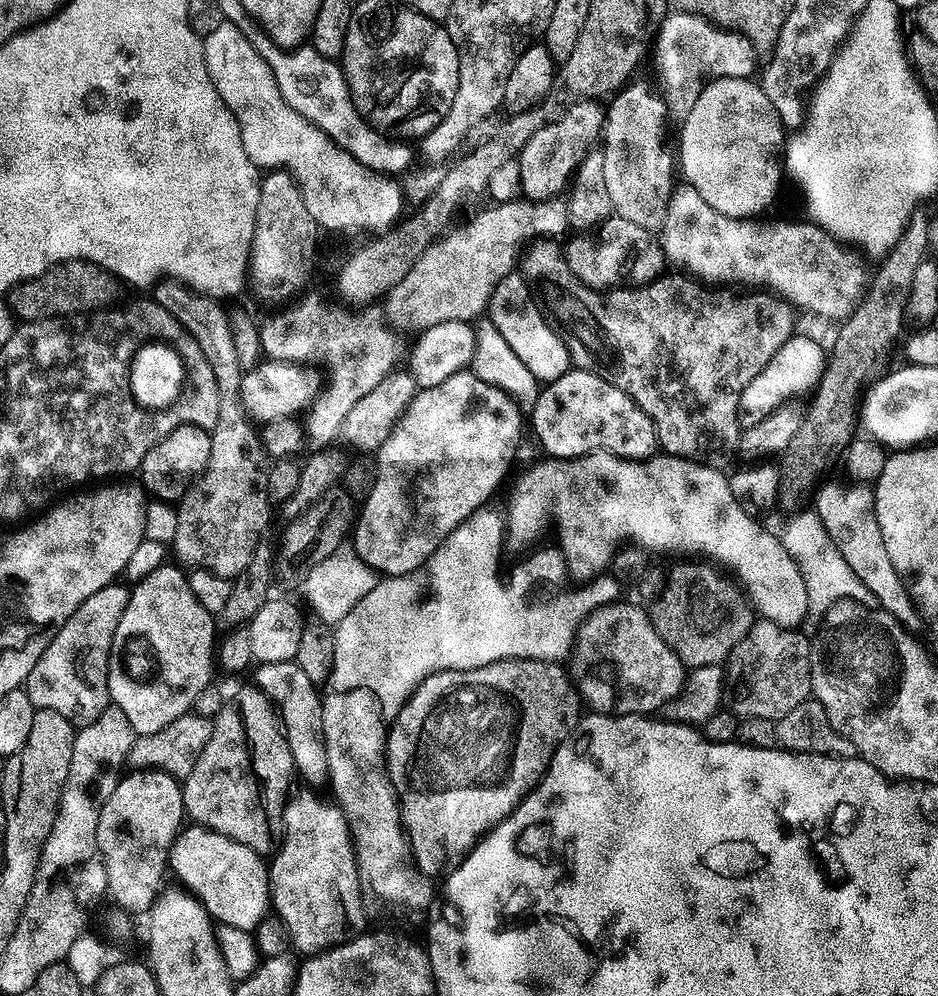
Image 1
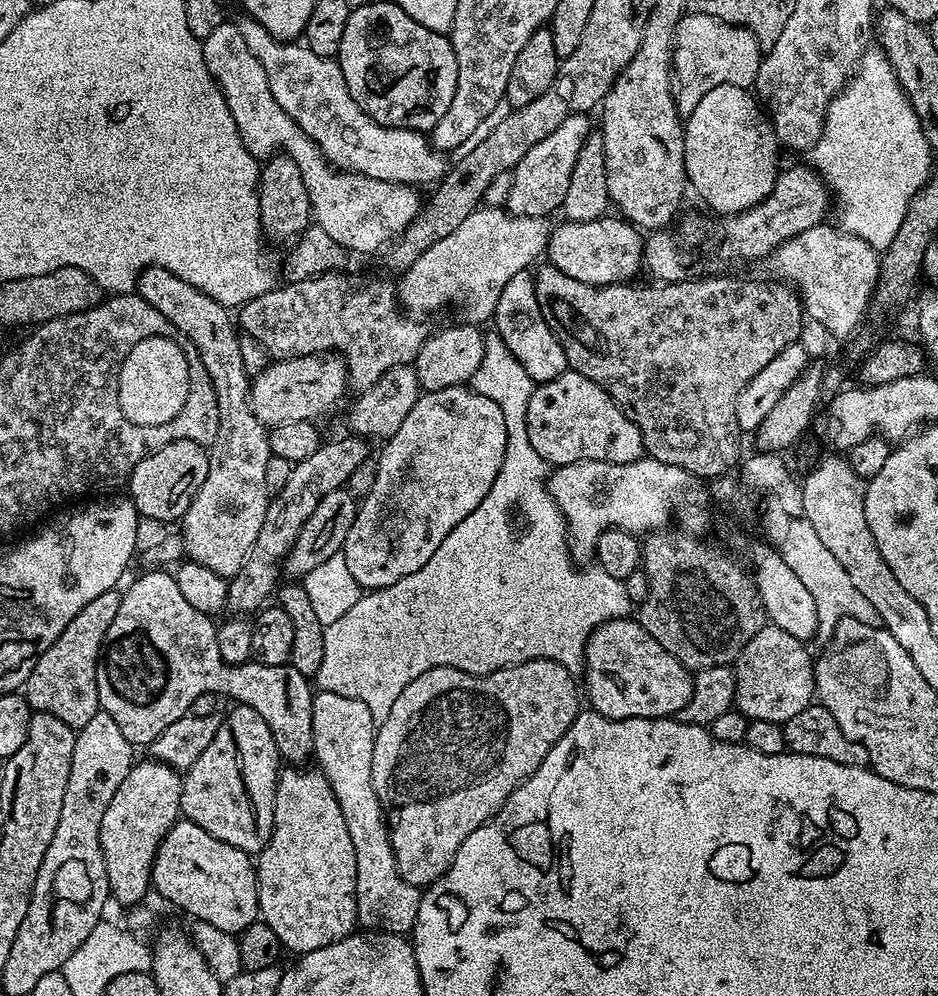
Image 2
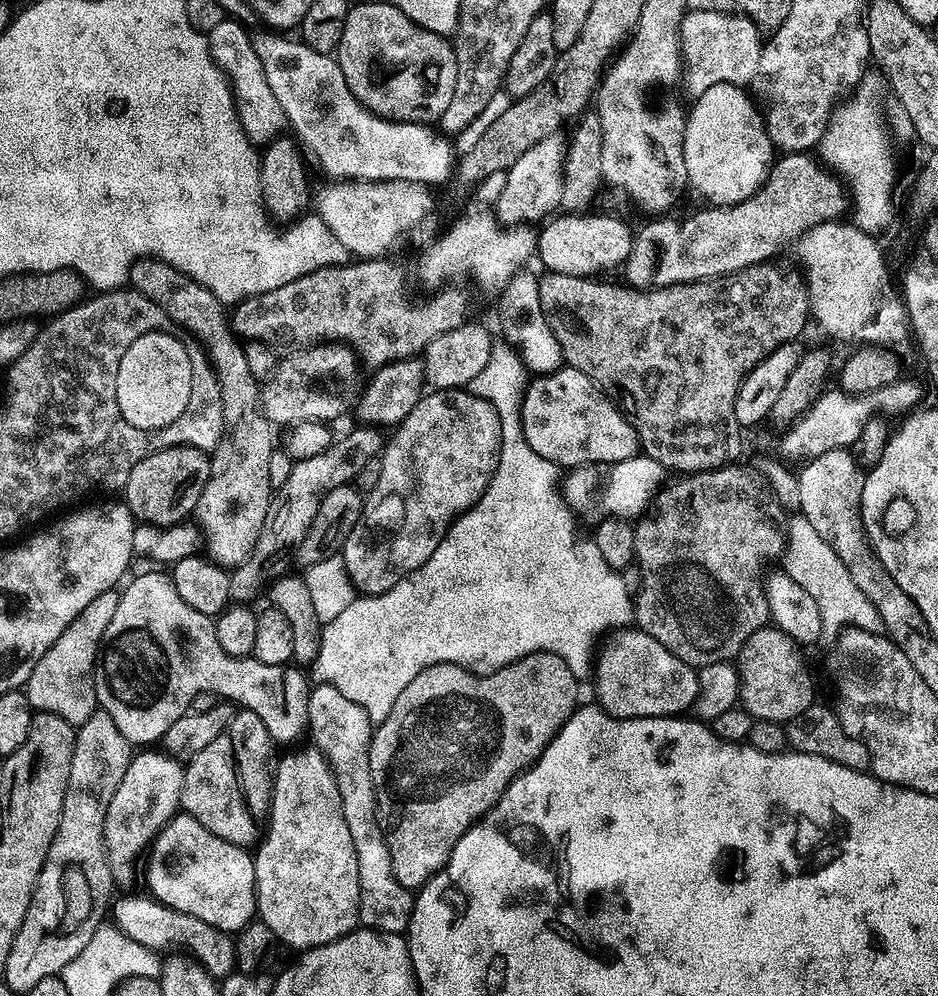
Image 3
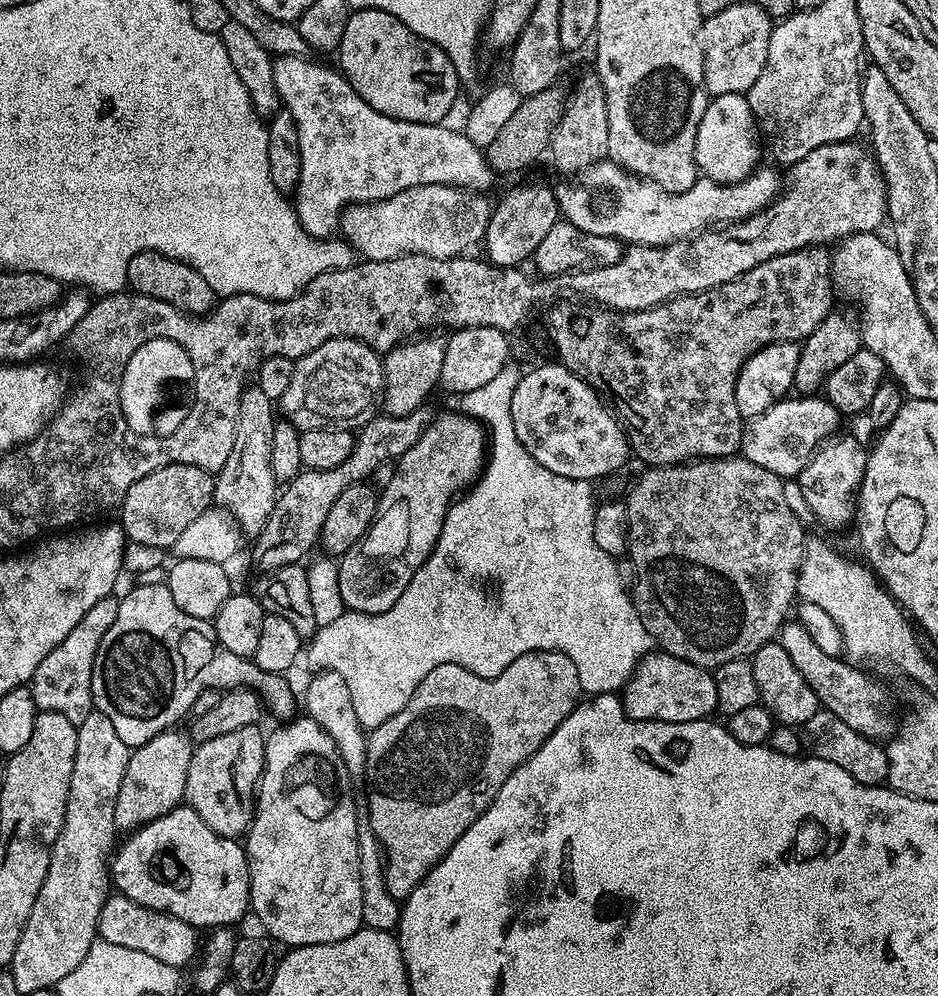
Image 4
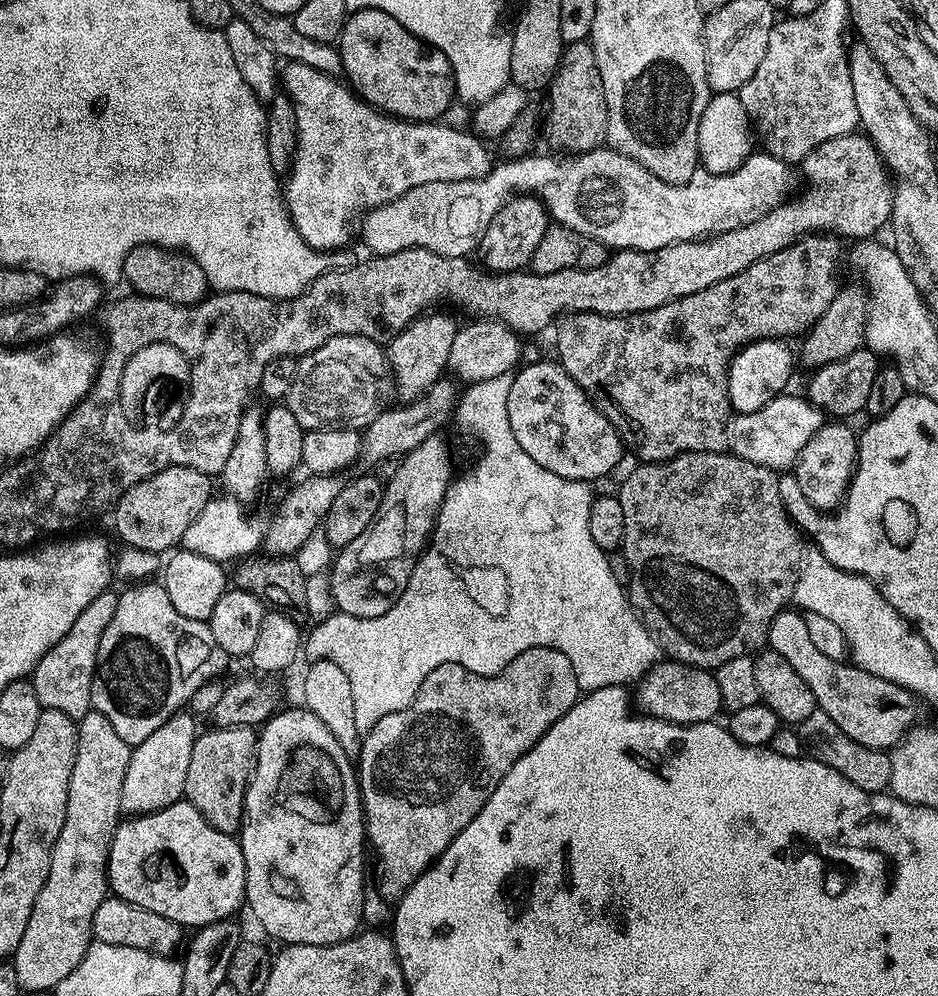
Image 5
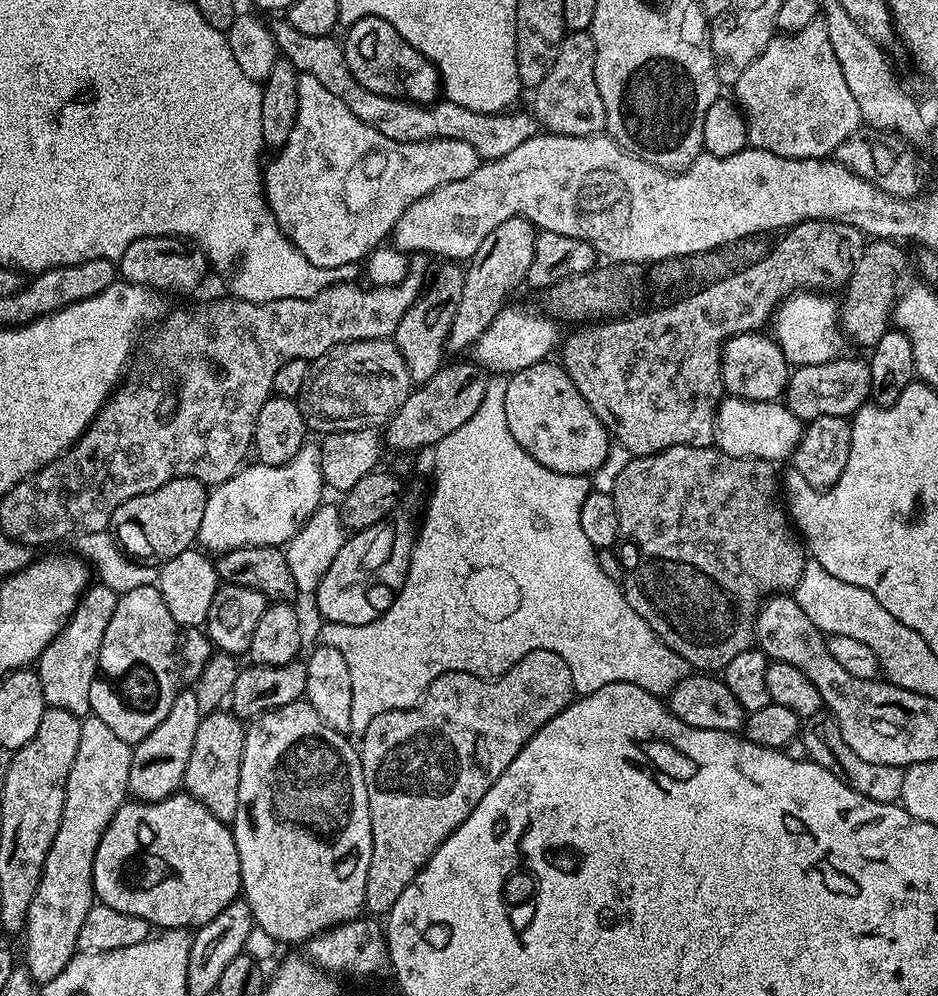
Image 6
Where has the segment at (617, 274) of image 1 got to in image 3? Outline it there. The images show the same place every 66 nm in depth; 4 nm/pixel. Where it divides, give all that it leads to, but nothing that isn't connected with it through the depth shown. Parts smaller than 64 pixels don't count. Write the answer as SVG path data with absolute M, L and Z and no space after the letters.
M556 214L539 229L536 237L536 256L553 276L596 278L599 272L619 269L628 261L634 239L633 229L610 216L585 214Z

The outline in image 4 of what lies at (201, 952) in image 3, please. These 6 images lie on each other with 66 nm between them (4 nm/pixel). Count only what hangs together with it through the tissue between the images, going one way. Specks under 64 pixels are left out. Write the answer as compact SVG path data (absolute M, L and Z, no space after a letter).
M119 894L109 895L107 902L102 906L96 931L99 939L114 942L114 946L142 950L142 954L150 954L150 958L158 958L158 962L166 962L166 966L174 966L178 970L183 969L183 964L191 965L197 959L198 949L202 944L197 929L182 922L182 918L174 918L168 912L150 910Z

